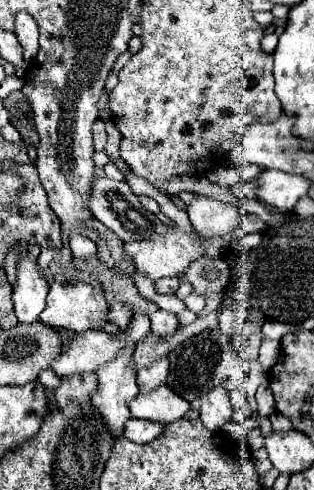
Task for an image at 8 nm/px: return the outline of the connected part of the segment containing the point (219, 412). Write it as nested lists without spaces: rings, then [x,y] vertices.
[[[214,388],[212,392],[204,394],[200,400],[202,400],[200,420],[212,432],[220,430],[232,418],[232,410],[230,410],[230,402],[228,402],[228,392],[226,390]]]

